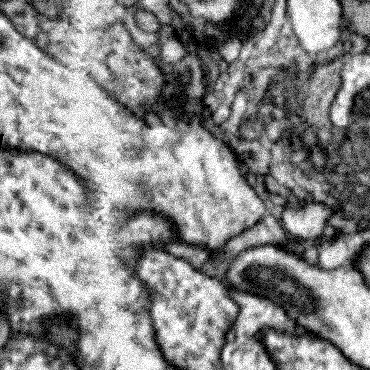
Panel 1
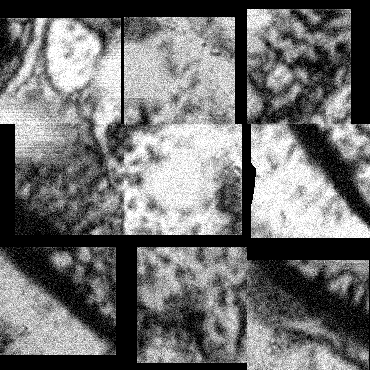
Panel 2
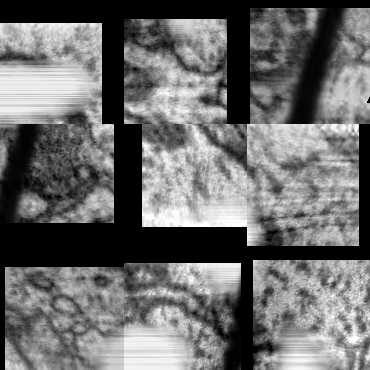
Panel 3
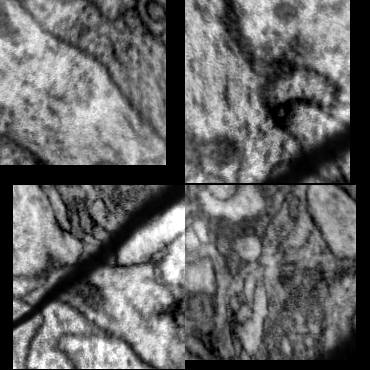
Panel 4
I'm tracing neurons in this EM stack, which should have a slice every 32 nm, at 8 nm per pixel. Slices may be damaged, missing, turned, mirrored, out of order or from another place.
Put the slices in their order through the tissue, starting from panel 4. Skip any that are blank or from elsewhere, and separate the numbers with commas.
4, 1, 2, 3

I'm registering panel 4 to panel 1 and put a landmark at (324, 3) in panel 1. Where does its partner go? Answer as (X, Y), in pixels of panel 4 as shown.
(351, 208)

